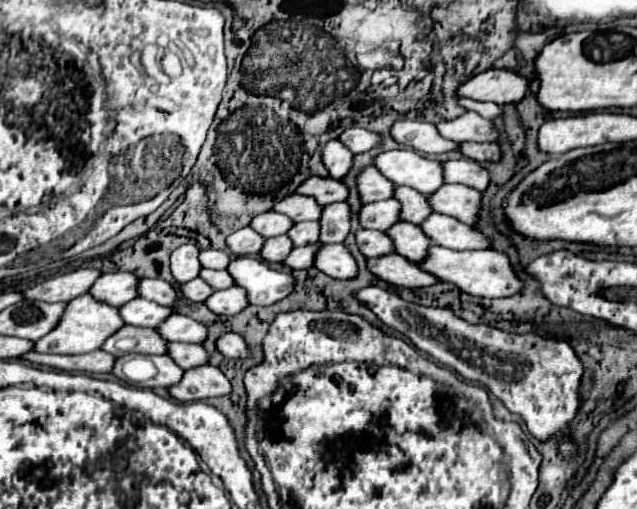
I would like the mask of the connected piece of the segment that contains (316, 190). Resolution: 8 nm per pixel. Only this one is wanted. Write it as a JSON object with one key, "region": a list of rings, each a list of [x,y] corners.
{"region":[[[311,176],[307,180],[303,180],[303,184],[297,186],[295,190],[297,194],[303,194],[303,196],[311,196],[315,198],[317,204],[325,206],[325,204],[331,204],[331,202],[341,202],[347,198],[347,186],[341,184],[339,180],[335,178],[319,178],[319,176]]]}

